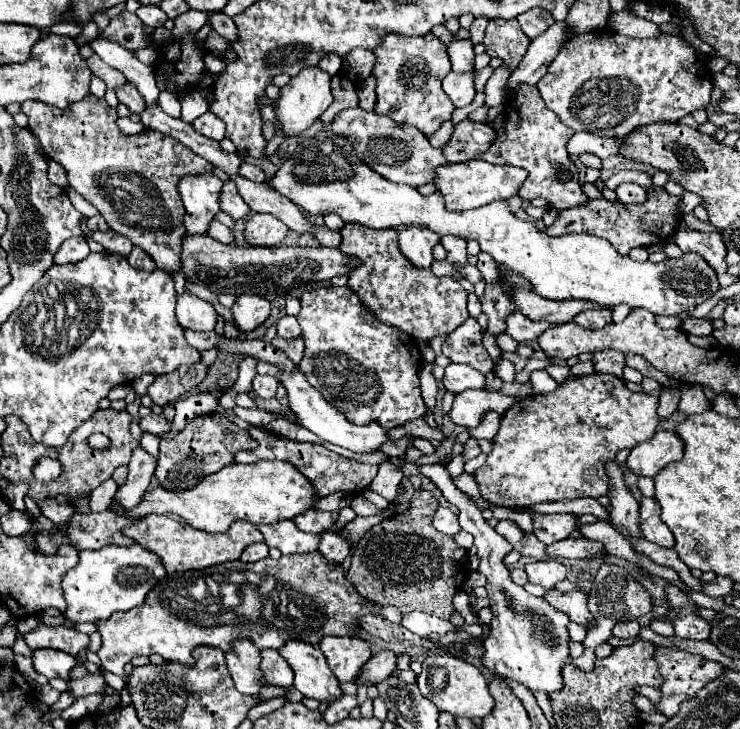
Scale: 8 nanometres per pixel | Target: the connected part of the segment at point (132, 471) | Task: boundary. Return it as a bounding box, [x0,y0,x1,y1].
[113,447,157,509]

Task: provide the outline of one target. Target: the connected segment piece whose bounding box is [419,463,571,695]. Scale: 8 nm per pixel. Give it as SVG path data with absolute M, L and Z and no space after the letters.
M441 463L435 465L421 465L421 475L429 477L443 497L459 507L459 525L463 531L471 533L475 537L477 555L481 557L479 571L487 577L487 593L489 593L489 609L493 613L493 621L489 625L489 635L485 637L485 653L483 653L483 665L499 675L513 679L521 685L525 685L531 693L543 691L545 695L563 689L563 677L561 669L567 663L569 657L569 617L557 609L553 609L543 597L529 595L523 587L515 585L509 577L509 567L503 563L503 557L513 549L507 539L503 539L481 515L481 511L469 503L469 497L459 491L451 475Z

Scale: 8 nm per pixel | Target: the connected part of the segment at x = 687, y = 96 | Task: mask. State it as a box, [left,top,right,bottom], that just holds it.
[537,33,711,137]

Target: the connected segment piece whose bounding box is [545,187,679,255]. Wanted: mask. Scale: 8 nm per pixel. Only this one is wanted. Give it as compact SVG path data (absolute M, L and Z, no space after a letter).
M653 187L647 191L647 201L643 205L615 205L607 199L591 199L587 205L559 211L557 221L545 229L547 235L565 235L565 233L589 233L601 239L607 239L619 255L627 255L635 247L649 247L655 243L665 243L679 221L677 213L679 197L669 195L665 189Z

